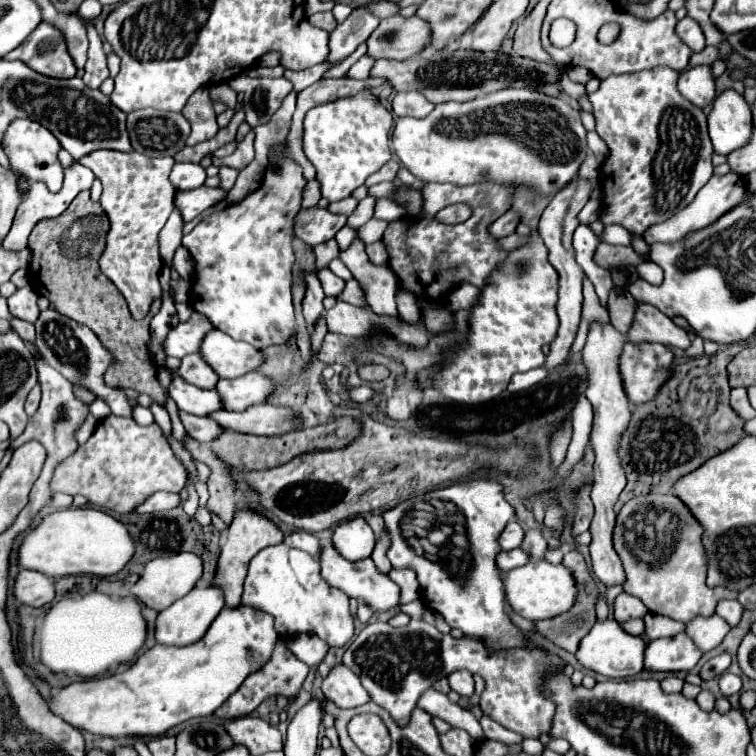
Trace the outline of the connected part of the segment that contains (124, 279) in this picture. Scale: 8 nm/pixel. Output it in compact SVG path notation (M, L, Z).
M98 149L78 159L78 163L90 167L104 187L100 205L110 219L110 233L106 251L100 257L100 269L120 289L132 317L144 319L148 315L150 303L162 297L158 281L162 269L162 259L158 255L158 233L174 211L176 187L168 179L174 159L152 159L136 151L122 153L112 149Z

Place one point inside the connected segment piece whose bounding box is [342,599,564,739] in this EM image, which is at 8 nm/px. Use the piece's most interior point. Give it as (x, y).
(396, 665)

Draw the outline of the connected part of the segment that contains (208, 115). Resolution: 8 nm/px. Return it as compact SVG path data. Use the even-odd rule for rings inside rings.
M198 89L186 107L182 109L186 119L192 125L192 131L186 139L186 145L196 145L200 141L212 139L218 133L218 123L216 123L216 113L208 95L208 89Z

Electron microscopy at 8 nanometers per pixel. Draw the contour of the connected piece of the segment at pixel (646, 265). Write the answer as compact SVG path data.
M650 260L636 266L636 271L639 277L651 284L660 285L663 282L664 274L662 269Z

